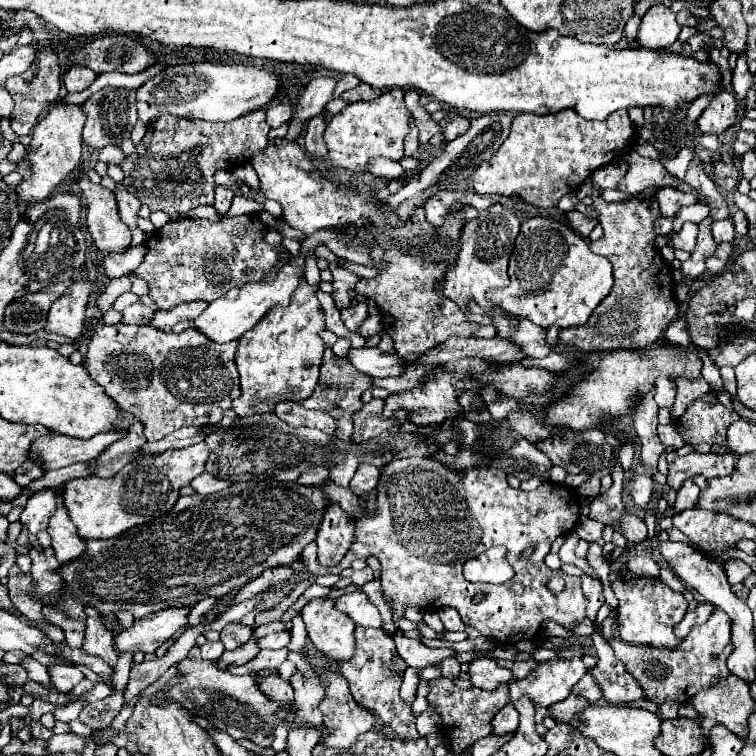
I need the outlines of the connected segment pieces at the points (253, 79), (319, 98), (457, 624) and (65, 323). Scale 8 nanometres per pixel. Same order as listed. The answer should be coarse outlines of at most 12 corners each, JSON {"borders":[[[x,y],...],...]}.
{"borders":[[[175,65],[137,89],[145,125],[161,111],[233,121],[275,97],[277,75]],[[317,75],[305,87],[287,139],[331,101],[335,79]],[[439,609],[447,631],[465,631],[465,623],[455,609]],[[91,279],[75,281],[45,331],[77,339],[83,331]]]}

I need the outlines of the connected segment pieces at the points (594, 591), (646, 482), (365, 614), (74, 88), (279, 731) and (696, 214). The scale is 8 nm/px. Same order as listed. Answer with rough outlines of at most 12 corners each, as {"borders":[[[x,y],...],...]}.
{"borders":[[[587,575],[583,593],[589,599],[587,617],[595,621],[605,603],[601,581]],[[637,475],[631,483],[631,497],[645,509],[653,495],[647,475]],[[363,591],[345,593],[335,607],[357,625],[381,627],[377,607]],[[73,65],[63,83],[67,93],[87,89],[97,75],[89,67]],[[295,712],[274,730],[271,747],[283,751]],[[703,203],[679,209],[677,219],[703,221],[709,215],[709,207]]]}

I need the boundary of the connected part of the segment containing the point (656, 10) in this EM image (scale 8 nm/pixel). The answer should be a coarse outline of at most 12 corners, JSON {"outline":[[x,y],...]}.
{"outline":[[655,5],[641,19],[639,47],[659,49],[677,41],[675,13]]}

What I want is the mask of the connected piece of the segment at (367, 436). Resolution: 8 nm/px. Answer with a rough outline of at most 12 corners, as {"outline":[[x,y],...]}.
{"outline":[[371,399],[355,415],[355,443],[367,443],[403,423],[409,415],[399,409],[383,417],[383,399]]}

